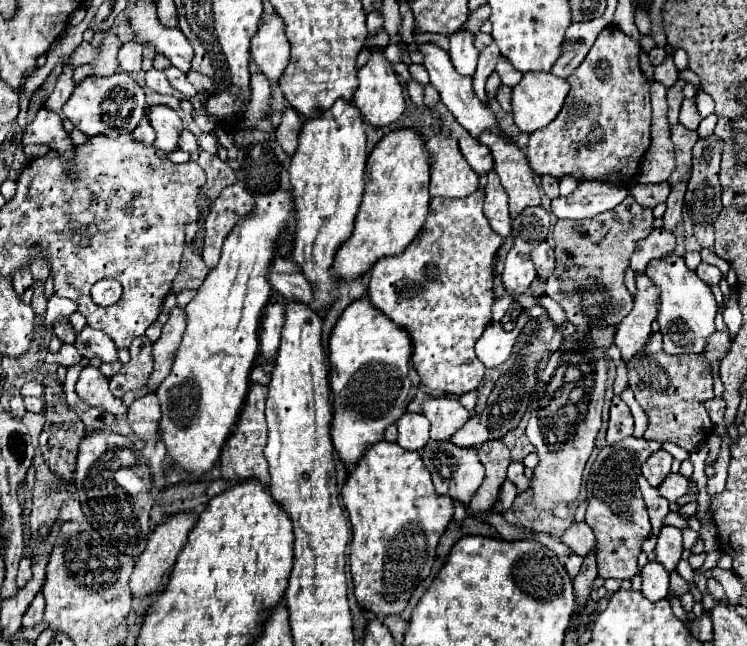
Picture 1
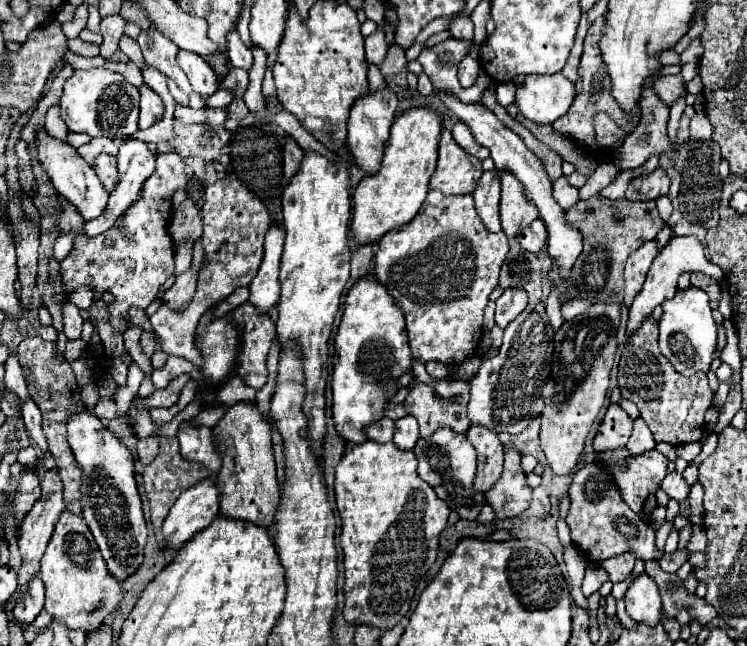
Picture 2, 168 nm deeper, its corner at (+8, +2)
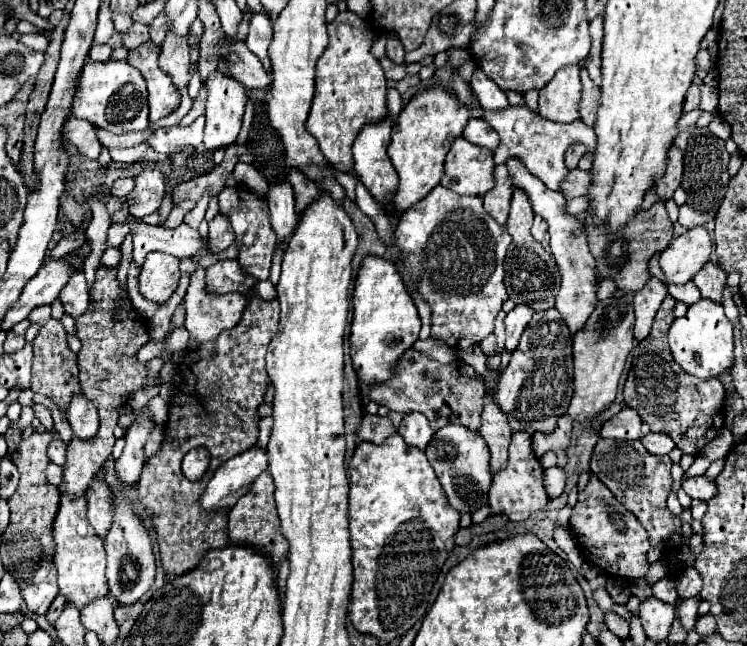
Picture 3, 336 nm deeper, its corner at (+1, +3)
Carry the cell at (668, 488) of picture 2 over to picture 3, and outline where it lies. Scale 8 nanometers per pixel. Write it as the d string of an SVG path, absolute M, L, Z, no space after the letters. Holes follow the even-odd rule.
M699 476L699 478L689 478L683 482L681 486L691 500L711 500L711 496L717 496L717 488L715 488L715 480L709 480L705 476Z

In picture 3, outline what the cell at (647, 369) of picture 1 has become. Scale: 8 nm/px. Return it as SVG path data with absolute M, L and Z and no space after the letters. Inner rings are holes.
M667 296L663 300L657 316L655 316L651 334L647 336L647 340L639 342L639 346L633 350L633 364L631 364L629 378L625 382L625 392L623 394L625 394L625 404L639 412L639 416L643 418L643 422L649 426L651 432L671 436L675 446L683 454L697 456L703 450L703 446L707 442L711 442L725 424L725 410L723 410L723 390L725 388L723 388L723 384L719 380L715 380L715 378L713 380L699 380L699 378L683 372L683 368L679 368L679 364L673 362L671 350L669 350L669 344L667 344L667 328L675 320L673 310L675 310L675 298Z

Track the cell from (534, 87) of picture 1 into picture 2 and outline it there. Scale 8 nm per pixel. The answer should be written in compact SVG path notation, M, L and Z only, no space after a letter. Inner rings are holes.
M562 73L554 75L528 75L516 87L516 105L520 113L538 123L554 123L562 117L574 99L574 83Z

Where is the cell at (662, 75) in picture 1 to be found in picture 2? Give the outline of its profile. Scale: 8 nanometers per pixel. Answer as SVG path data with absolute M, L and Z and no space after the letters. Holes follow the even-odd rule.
M670 75L670 77L658 77L654 81L654 91L656 95L666 103L672 105L674 99L678 99L684 91L682 87L682 75Z

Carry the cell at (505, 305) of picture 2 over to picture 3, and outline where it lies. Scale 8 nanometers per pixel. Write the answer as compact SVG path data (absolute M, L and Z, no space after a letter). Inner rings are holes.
M523 304L515 306L515 310L511 310L511 312L507 314L507 318L505 318L505 328L507 328L505 350L507 350L507 352L513 352L513 350L517 348L519 338L521 338L523 330L525 330L527 322L531 320L531 316L533 316L533 310L527 308L527 306L523 306Z

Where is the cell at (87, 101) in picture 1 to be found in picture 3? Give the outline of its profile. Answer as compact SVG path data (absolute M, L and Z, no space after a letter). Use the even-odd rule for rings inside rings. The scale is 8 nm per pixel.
M125 60L87 62L81 76L81 86L75 96L73 116L91 122L97 128L111 130L115 134L129 130L145 130L149 124L147 88L143 76Z

